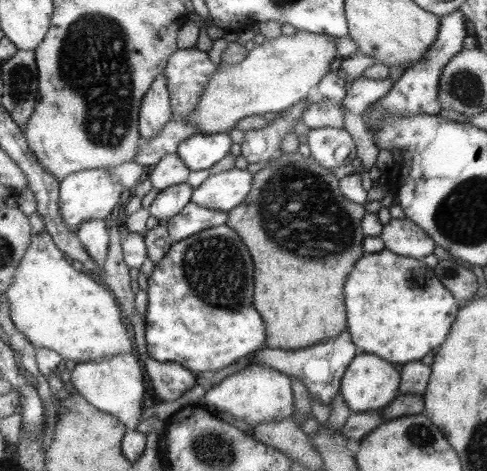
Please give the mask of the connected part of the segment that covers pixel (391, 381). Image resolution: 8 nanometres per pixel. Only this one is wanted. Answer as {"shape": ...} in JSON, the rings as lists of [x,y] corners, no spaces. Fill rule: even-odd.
{"shape":[[[360,352],[347,368],[339,392],[344,397],[346,406],[353,412],[379,411],[400,394],[399,384],[400,372],[391,361],[384,360],[381,356]]]}

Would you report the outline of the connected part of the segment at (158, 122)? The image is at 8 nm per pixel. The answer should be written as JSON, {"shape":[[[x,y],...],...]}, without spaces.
{"shape":[[[163,72],[151,84],[151,90],[144,96],[139,109],[139,134],[141,139],[152,139],[163,132],[174,114],[171,112],[171,96],[167,78]]]}

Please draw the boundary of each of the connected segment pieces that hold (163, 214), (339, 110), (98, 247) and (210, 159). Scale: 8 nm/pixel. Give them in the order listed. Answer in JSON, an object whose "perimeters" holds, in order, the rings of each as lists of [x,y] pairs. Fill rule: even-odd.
{"perimeters":[[[[179,184],[161,190],[154,198],[149,211],[158,220],[176,216],[190,201],[194,188]]],[[[325,98],[318,104],[311,103],[302,113],[302,122],[309,129],[338,128],[344,129],[345,108],[334,104],[334,101]]],[[[90,219],[75,232],[99,267],[106,262],[107,252],[110,250],[110,230],[106,223],[105,219]]],[[[198,133],[179,144],[176,155],[194,172],[208,170],[226,154],[230,154],[232,144],[228,133]]]]}

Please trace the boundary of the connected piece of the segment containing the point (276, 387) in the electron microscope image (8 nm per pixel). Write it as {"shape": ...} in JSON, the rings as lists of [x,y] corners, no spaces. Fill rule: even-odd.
{"shape":[[[254,364],[224,378],[220,384],[214,384],[203,396],[205,407],[216,406],[218,410],[230,414],[238,420],[254,426],[261,422],[278,422],[293,416],[295,400],[291,378],[268,368],[266,364]]]}

